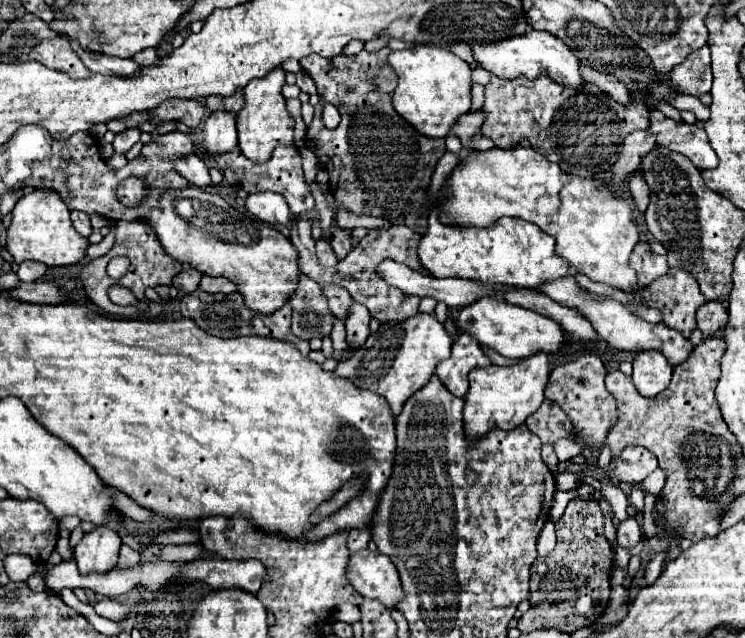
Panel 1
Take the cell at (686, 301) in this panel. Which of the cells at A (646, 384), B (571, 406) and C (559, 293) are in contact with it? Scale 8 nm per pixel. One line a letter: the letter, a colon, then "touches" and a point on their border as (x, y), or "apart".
A: apart
B: apart
C: touches (675, 329)

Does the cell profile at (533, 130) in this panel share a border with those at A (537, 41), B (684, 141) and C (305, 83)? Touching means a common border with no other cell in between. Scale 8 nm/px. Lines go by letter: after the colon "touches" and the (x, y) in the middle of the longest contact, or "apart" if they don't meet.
A: touches (538, 76)
B: touches (649, 120)
C: apart

